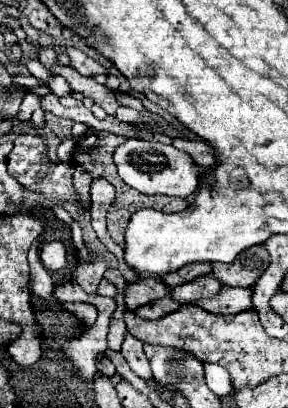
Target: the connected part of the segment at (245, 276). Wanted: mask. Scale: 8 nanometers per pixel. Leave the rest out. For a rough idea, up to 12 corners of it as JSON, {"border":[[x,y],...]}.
{"border":[[265,245],[239,253],[229,265],[213,265],[213,275],[229,287],[251,287],[263,275]]}

